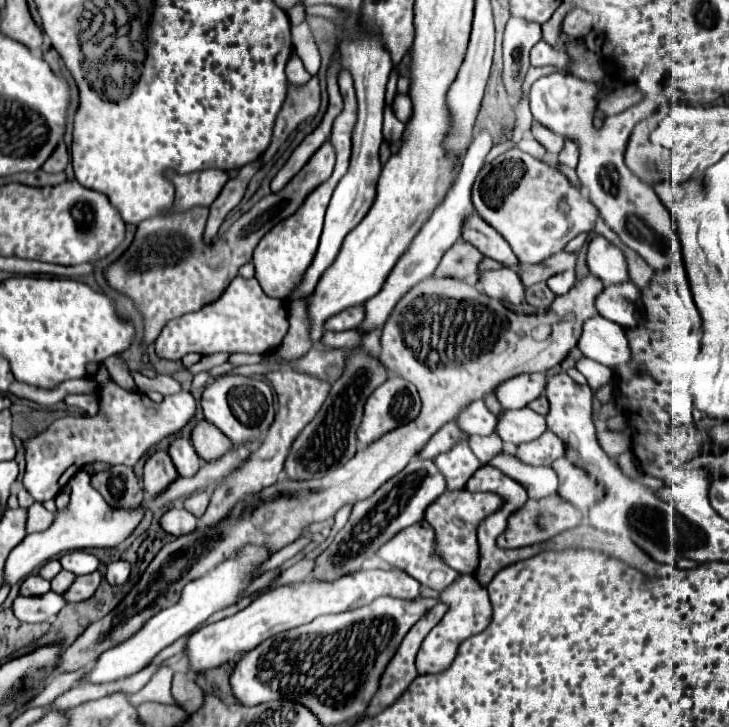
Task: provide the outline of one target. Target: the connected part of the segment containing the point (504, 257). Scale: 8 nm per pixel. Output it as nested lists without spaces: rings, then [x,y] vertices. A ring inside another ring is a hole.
[[[474,216],[474,220],[466,220],[466,232],[462,234],[464,242],[470,242],[474,248],[478,248],[484,256],[494,258],[506,268],[520,270],[520,260],[512,252],[510,244],[490,226],[486,224],[480,216]]]

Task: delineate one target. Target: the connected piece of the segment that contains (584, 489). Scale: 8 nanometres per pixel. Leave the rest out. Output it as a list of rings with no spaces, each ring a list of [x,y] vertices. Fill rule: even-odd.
[[[566,458],[556,460],[552,464],[552,468],[558,470],[558,474],[560,474],[558,478],[562,478],[560,496],[566,502],[574,504],[576,508],[586,510],[592,504],[592,500],[600,494],[600,490],[596,490],[596,484],[592,482],[592,478],[584,470],[572,466]]]

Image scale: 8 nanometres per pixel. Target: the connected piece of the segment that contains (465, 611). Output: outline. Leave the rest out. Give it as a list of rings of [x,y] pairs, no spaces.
[[[462,574],[454,584],[450,584],[440,594],[440,602],[444,602],[448,606],[448,612],[438,622],[438,626],[430,630],[430,634],[424,638],[424,642],[420,646],[420,652],[416,656],[416,668],[420,674],[434,674],[434,672],[446,670],[452,664],[460,642],[470,638],[472,634],[482,632],[490,624],[492,608],[490,608],[488,592],[472,574]]]

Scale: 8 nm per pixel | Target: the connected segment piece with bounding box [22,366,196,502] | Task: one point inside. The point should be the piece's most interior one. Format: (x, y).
(129, 424)

